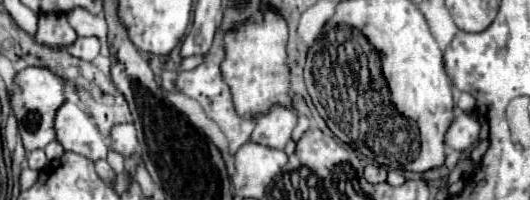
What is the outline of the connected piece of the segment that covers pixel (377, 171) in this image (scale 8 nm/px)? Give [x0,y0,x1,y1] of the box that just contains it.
[363,165,387,183]

